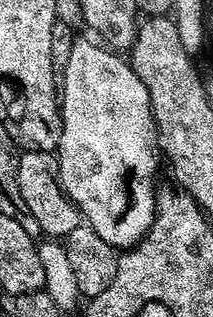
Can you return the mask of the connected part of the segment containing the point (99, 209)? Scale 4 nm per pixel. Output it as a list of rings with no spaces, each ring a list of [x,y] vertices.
[[[76,39],[71,45],[69,62],[61,74],[63,129],[57,149],[59,181],[63,183],[63,189],[72,202],[78,206],[82,219],[93,230],[97,230],[105,242],[117,250],[126,250],[135,245],[155,221],[157,129],[155,117],[151,115],[151,99],[149,90],[145,90],[145,82],[137,78],[124,57],[123,60],[119,57],[122,55],[99,44]]]

